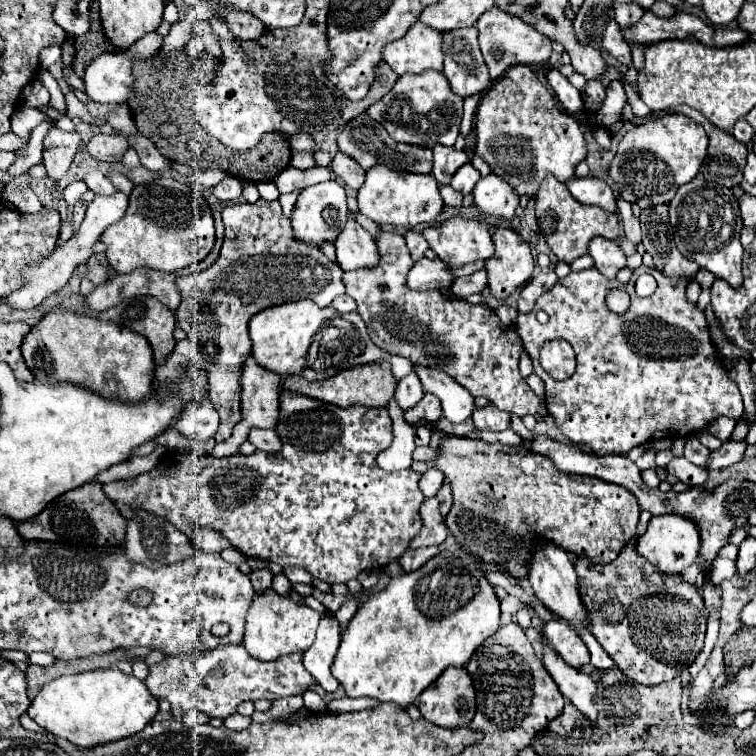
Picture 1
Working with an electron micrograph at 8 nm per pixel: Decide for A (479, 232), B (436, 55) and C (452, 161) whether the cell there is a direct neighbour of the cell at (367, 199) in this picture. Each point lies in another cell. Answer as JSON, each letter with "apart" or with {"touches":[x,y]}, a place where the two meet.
{"A":{"touches":[429,226]},"B":"apart","C":{"touches":[434,177]}}

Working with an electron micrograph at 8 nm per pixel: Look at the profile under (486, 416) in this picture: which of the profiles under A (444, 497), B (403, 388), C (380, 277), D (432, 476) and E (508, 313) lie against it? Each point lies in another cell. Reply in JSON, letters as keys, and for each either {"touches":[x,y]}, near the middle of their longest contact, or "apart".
{"A":"apart","B":"apart","C":{"touches":[501,409]},"D":"apart","E":"apart"}

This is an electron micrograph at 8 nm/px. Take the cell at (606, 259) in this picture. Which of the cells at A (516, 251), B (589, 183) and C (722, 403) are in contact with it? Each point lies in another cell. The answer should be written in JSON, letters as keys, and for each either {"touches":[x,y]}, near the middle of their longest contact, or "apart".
{"A":"apart","B":"apart","C":{"touches":[602,274]}}

